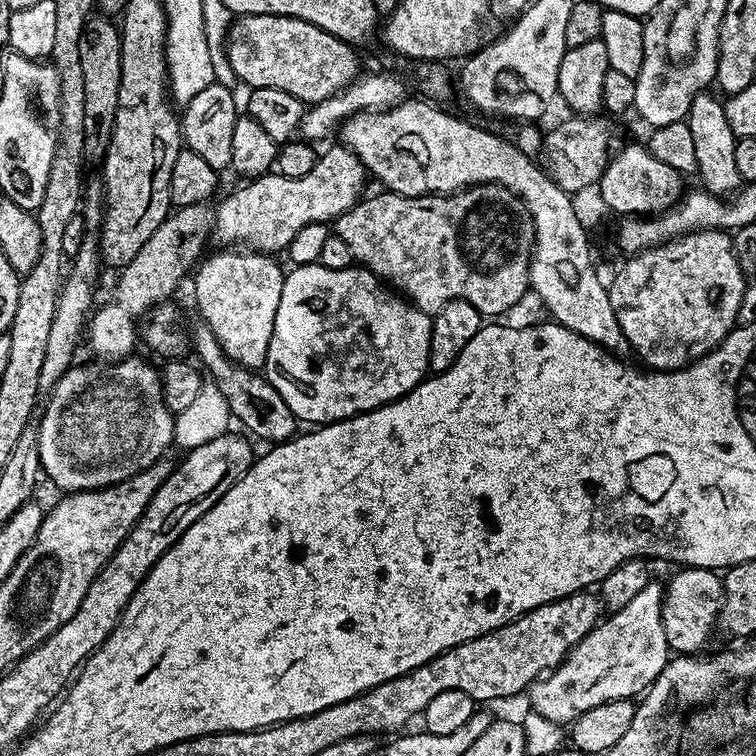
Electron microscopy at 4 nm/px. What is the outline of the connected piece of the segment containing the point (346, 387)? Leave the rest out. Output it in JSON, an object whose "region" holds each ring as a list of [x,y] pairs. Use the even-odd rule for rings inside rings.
{"region":[[[317,262],[301,264],[293,267],[284,277],[282,286],[282,302],[278,302],[278,314],[274,318],[274,334],[270,338],[270,350],[266,354],[266,362],[262,369],[263,375],[282,394],[282,402],[290,406],[290,410],[296,415],[297,421],[308,423],[308,426],[323,426],[333,424],[336,420],[348,420],[352,416],[360,416],[363,412],[369,412],[380,408],[392,400],[407,394],[411,388],[415,388],[421,380],[425,379],[428,367],[428,351],[430,350],[430,334],[432,333],[432,316],[417,308],[407,299],[401,298],[391,287],[386,286],[385,281],[376,276],[368,268],[363,266],[351,266],[346,269],[328,269]]]}

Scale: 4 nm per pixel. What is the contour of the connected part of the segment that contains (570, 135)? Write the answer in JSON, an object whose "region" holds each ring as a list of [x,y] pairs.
{"region":[[[572,114],[569,120],[564,120],[561,124],[553,126],[549,132],[545,131],[542,136],[542,157],[543,163],[546,165],[546,171],[552,177],[563,192],[569,194],[577,194],[583,188],[599,185],[600,175],[604,172],[608,161],[614,155],[614,147],[612,143],[616,140],[616,132],[612,129],[612,124],[608,120],[603,120],[600,114]]]}

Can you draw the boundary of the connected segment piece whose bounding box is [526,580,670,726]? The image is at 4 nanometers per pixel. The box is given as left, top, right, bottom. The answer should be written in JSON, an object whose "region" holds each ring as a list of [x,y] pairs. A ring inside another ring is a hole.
{"region":[[[650,580],[637,597],[593,627],[556,668],[527,689],[532,711],[568,726],[602,702],[632,700],[653,687],[670,659],[662,616],[663,595],[663,585]]]}

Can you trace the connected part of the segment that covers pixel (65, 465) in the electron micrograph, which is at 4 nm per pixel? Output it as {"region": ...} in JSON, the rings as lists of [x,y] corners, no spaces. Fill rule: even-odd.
{"region":[[[133,354],[124,357],[123,360],[118,360],[109,363],[104,366],[104,369],[100,372],[100,377],[92,384],[92,372],[88,368],[79,368],[79,366],[73,366],[69,368],[66,375],[54,385],[50,395],[47,397],[48,405],[43,408],[38,416],[38,427],[36,433],[38,434],[38,450],[40,451],[40,466],[43,475],[49,476],[58,487],[64,488],[65,493],[70,492],[89,492],[95,488],[109,488],[112,484],[122,482],[126,478],[130,478],[134,474],[138,474],[143,468],[148,468],[151,464],[156,463],[157,460],[161,459],[165,455],[164,451],[169,447],[173,447],[174,441],[172,435],[174,434],[174,426],[176,421],[174,414],[166,406],[164,401],[164,385],[162,383],[161,373],[158,368],[155,368],[152,364],[147,364],[146,361],[140,357],[140,354]]]}

